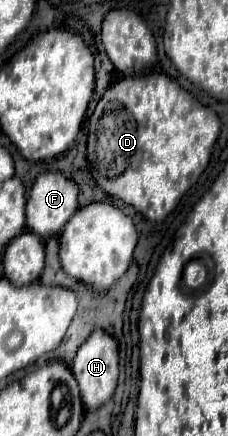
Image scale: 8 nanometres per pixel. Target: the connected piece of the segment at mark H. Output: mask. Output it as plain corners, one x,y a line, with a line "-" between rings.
95,329
89,339
79,347
75,361
73,361
73,375
81,389
81,399
85,409
97,409
103,403
107,403
115,391
117,377
119,377
119,353
117,353
117,341
105,333
103,329

